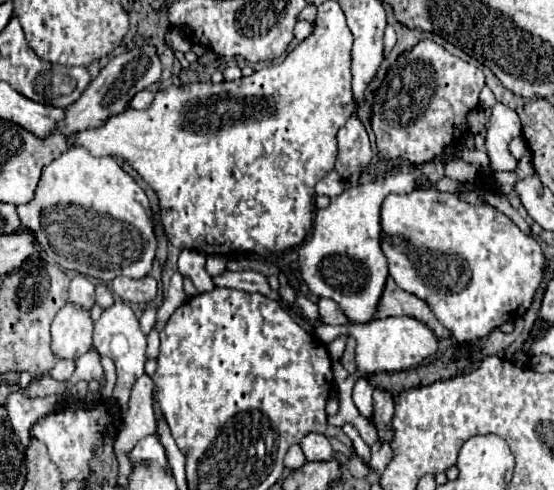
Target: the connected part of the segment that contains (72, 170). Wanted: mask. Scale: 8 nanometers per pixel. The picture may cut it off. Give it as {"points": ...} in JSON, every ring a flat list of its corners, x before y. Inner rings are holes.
{"points":[[71,146,43,168,35,198,17,206,17,214,21,222,35,234,35,240,45,254,65,270,75,270,103,282,109,282,115,276,143,278,151,270,157,248,151,204,137,182,111,156,97,158,91,156,91,152,83,146]]}

